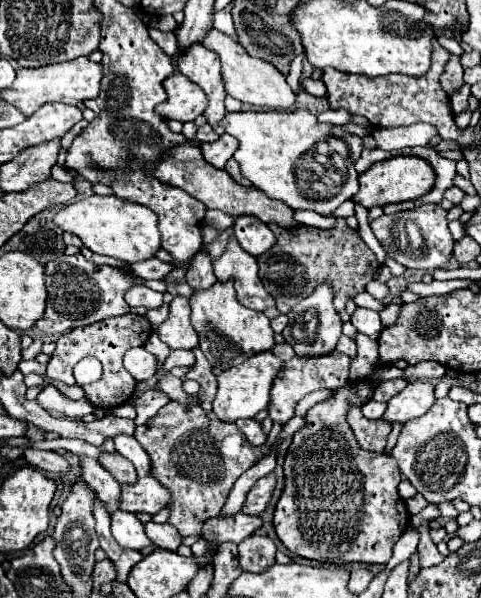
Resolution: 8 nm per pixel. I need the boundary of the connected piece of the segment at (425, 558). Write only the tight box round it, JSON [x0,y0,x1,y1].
[419,522,443,568]

